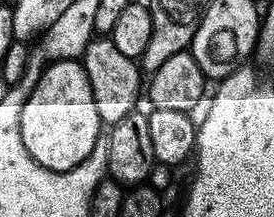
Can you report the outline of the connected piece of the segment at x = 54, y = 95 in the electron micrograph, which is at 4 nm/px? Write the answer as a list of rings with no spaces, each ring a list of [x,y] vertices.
[[[64,59],[45,70],[31,97],[23,105],[21,136],[27,153],[52,171],[75,169],[95,149],[95,141],[103,134],[99,109],[91,97],[91,81],[87,81],[84,62]]]

